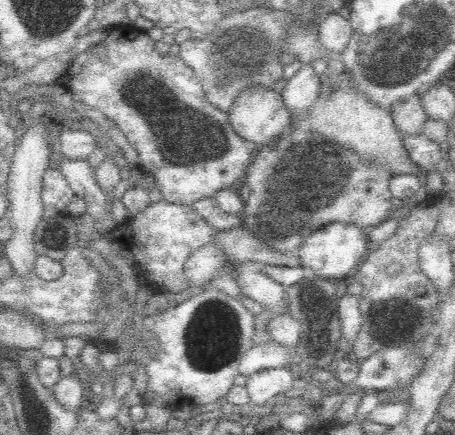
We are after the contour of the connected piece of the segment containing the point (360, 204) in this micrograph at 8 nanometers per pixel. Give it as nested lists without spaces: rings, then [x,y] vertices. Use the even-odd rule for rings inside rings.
[[[294,126],[288,134],[282,134],[274,144],[264,146],[246,170],[244,182],[250,188],[250,198],[242,210],[242,224],[268,248],[280,254],[294,254],[296,250],[300,250],[302,242],[310,234],[322,230],[326,224],[356,224],[362,230],[370,232],[372,228],[378,228],[382,222],[386,222],[394,212],[394,206],[390,204],[390,200],[394,198],[390,194],[392,178],[384,168],[368,166],[364,160],[358,158],[358,154],[334,146],[332,142],[318,138],[318,134],[312,134],[308,128],[302,126]]]

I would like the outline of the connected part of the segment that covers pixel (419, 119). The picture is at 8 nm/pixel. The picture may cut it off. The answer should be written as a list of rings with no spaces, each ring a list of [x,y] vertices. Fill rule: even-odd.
[[[410,96],[404,102],[398,102],[396,106],[390,108],[394,126],[402,136],[416,136],[424,134],[424,126],[428,122],[428,116],[424,112],[422,96]]]

